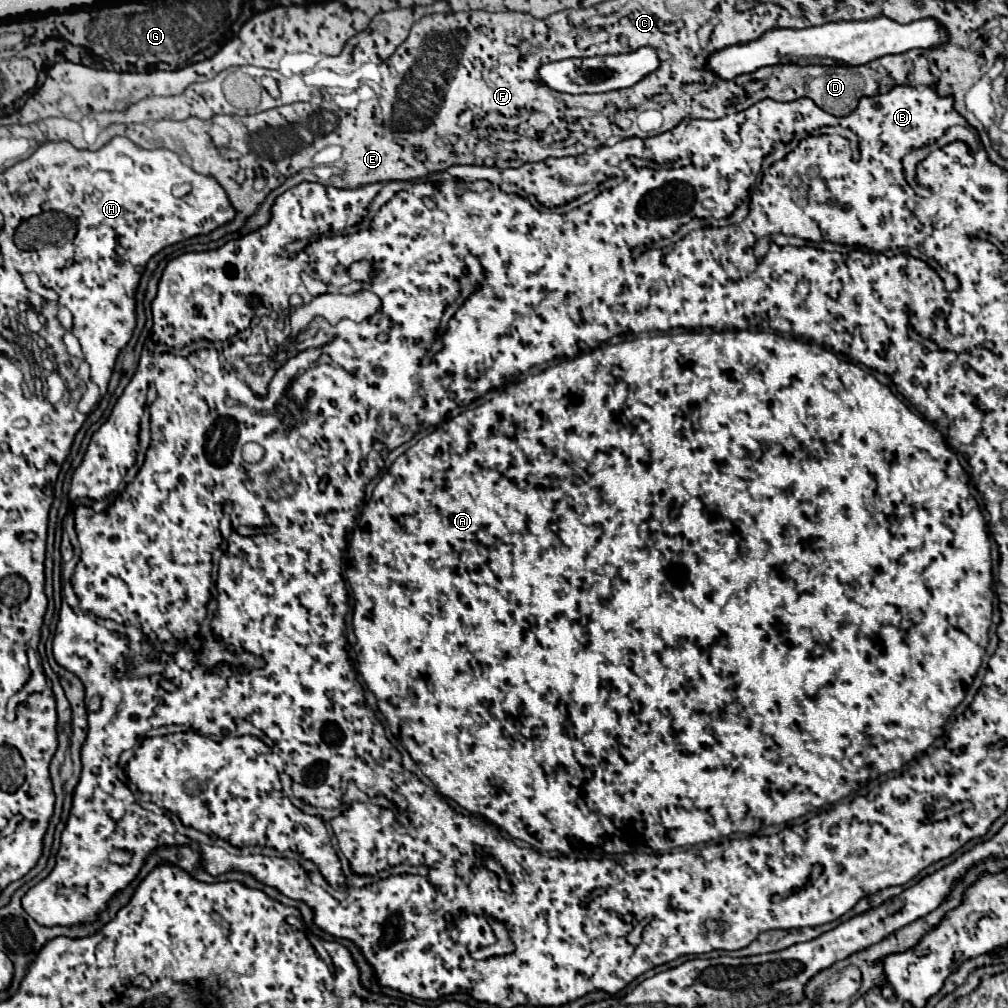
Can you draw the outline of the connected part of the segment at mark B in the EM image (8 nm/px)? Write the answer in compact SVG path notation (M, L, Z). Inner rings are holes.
M898 85L884 95L862 97L856 111L842 119L842 127L858 135L862 163L902 163L902 157L908 151L940 139L948 127L960 124L966 124L966 121L954 111L954 99L950 95L938 95L936 85Z

